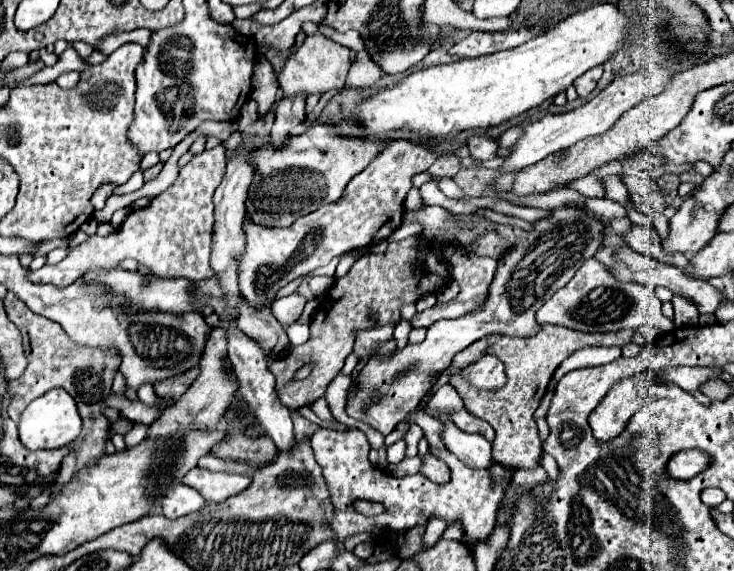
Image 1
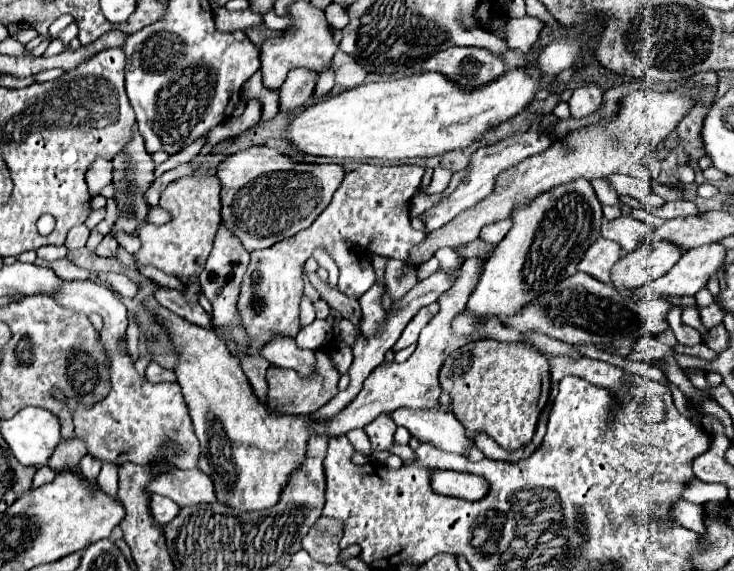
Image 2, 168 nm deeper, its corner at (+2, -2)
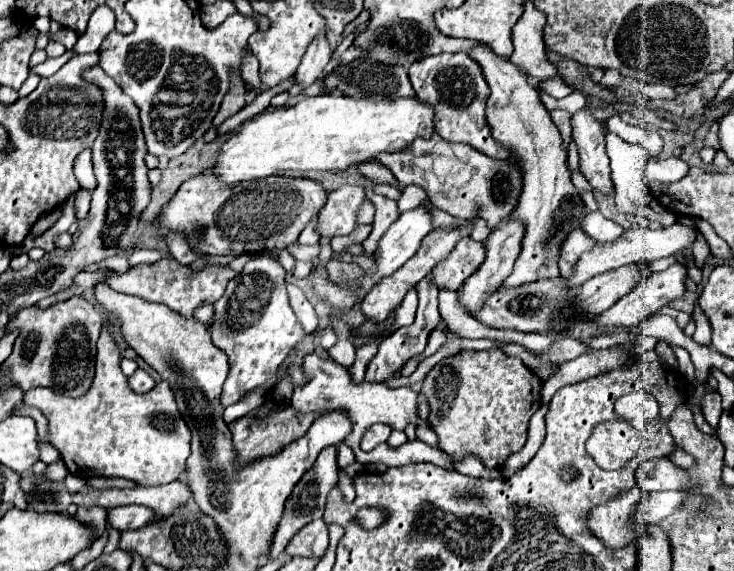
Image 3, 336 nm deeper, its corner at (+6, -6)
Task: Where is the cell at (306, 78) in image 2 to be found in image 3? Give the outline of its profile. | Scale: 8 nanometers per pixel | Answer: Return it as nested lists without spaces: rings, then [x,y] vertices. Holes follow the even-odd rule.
[[[322,30],[316,36],[314,44],[310,44],[310,48],[306,48],[306,56],[302,56],[302,62],[294,74],[296,84],[302,84],[302,86],[314,84],[322,76],[324,66],[330,62],[330,58],[332,58],[332,48],[328,44],[326,30]]]

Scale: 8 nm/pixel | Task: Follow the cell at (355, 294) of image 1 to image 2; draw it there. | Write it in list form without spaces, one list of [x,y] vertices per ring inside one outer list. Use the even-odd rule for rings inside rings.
[[[328,346],[314,350],[314,354],[316,354],[316,370],[310,376],[300,376],[298,372],[288,370],[288,368],[276,368],[276,366],[268,368],[266,380],[268,380],[268,406],[270,408],[284,414],[310,414],[318,410],[320,406],[324,406],[338,392],[336,384],[340,380],[340,374],[332,364]]]

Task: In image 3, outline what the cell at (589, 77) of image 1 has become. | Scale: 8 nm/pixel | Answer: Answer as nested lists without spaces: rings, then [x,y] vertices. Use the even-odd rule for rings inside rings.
[[[576,112],[572,116],[572,138],[578,144],[582,176],[588,180],[594,192],[610,196],[614,192],[614,184],[610,176],[602,126],[592,118],[590,112]]]

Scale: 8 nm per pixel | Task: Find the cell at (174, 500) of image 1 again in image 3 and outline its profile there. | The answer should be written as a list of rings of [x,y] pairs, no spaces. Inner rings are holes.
[[[136,504],[106,510],[106,522],[118,532],[144,528],[150,518],[154,518],[154,512],[150,508],[146,508],[146,506],[136,506]]]

